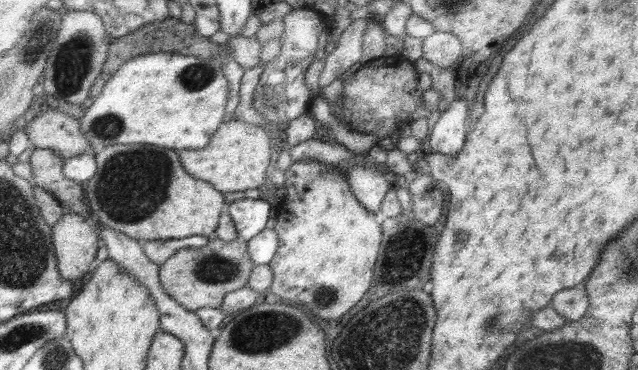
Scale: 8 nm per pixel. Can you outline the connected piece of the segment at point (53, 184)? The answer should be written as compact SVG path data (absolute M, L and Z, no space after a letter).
M32 149L29 164L32 168L30 181L34 187L40 187L51 194L64 212L79 214L87 220L92 219L93 212L84 202L84 185L72 182L62 175L64 159L60 159L53 150Z

